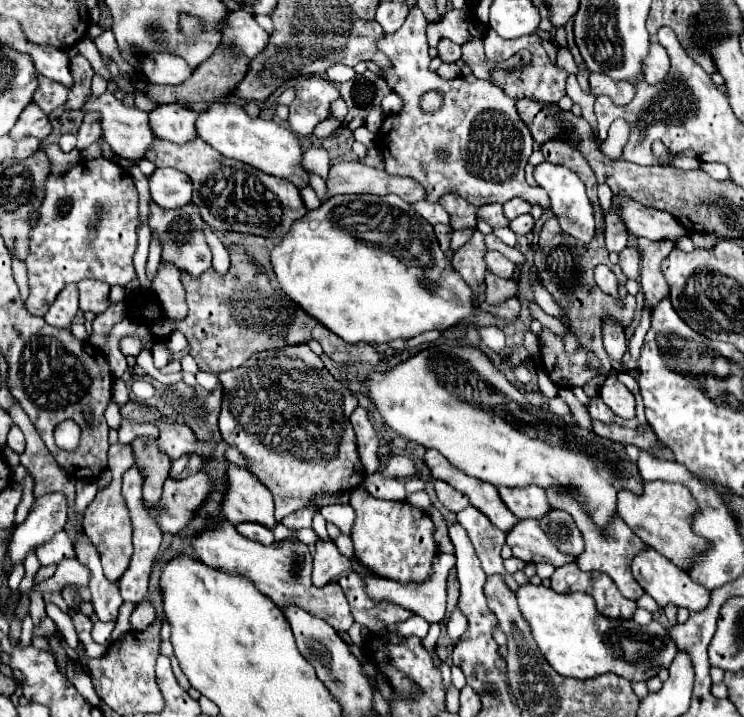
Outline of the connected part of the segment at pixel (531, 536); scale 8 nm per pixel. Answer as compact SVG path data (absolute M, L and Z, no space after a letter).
M534 518L518 520L510 532L506 532L506 544L512 548L512 554L524 562L540 562L546 560L554 566L562 566L570 560L576 560L572 556L566 556L550 544L548 536L542 532L538 522Z

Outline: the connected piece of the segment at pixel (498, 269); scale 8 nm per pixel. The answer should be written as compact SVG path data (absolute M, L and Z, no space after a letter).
M486 252L484 262L486 262L486 268L488 268L494 276L512 278L512 274L514 274L514 264L512 264L506 256L502 256L500 252Z

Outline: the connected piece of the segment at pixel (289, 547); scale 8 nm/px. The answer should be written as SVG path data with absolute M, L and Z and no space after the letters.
M210 518L208 524L202 528L202 532L194 534L190 540L192 550L198 554L198 558L214 568L222 568L226 572L238 572L248 576L254 586L266 594L280 610L288 606L298 606L322 620L326 620L336 632L346 632L352 624L352 612L346 594L342 592L338 582L330 582L328 586L316 588L310 580L312 574L312 554L308 546L296 538L286 538L282 542L272 544L260 544L256 540L250 540L242 536L234 524L226 518Z

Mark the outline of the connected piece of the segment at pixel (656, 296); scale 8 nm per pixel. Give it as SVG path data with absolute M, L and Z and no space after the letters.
M636 238L636 240L640 250L640 286L646 302L652 308L658 300L668 296L668 284L660 270L660 264L672 252L674 242L672 240L652 242L646 238Z

